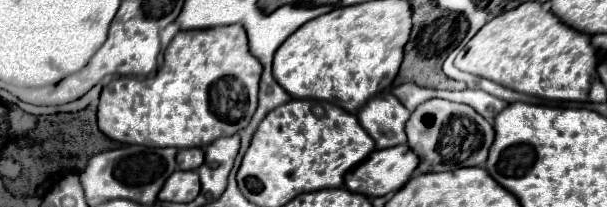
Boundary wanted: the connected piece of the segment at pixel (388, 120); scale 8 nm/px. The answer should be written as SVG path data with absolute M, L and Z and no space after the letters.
M383 90L359 110L357 118L377 148L391 148L405 144L405 122L409 114L389 90Z

